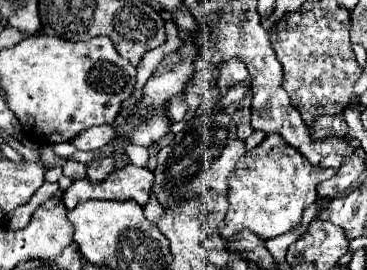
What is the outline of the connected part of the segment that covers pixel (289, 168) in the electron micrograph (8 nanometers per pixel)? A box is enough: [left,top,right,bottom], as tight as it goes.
[226,134,332,240]

